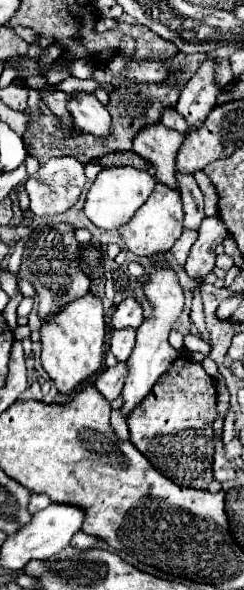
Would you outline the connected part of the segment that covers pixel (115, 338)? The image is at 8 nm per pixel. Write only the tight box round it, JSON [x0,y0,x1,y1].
[110,328,136,360]

